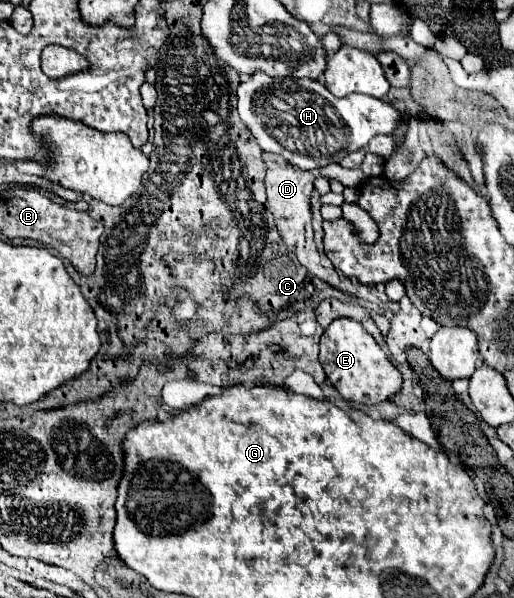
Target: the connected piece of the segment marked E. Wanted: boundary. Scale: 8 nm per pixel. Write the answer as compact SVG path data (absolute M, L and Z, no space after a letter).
M337 318L323 332L319 360L327 372L331 386L335 386L337 392L351 402L359 404L385 402L393 394L397 394L403 384L399 370L389 362L387 354L381 350L375 338L371 338L371 334L367 334L367 330L363 330L363 326L359 326L359 322L351 318Z

